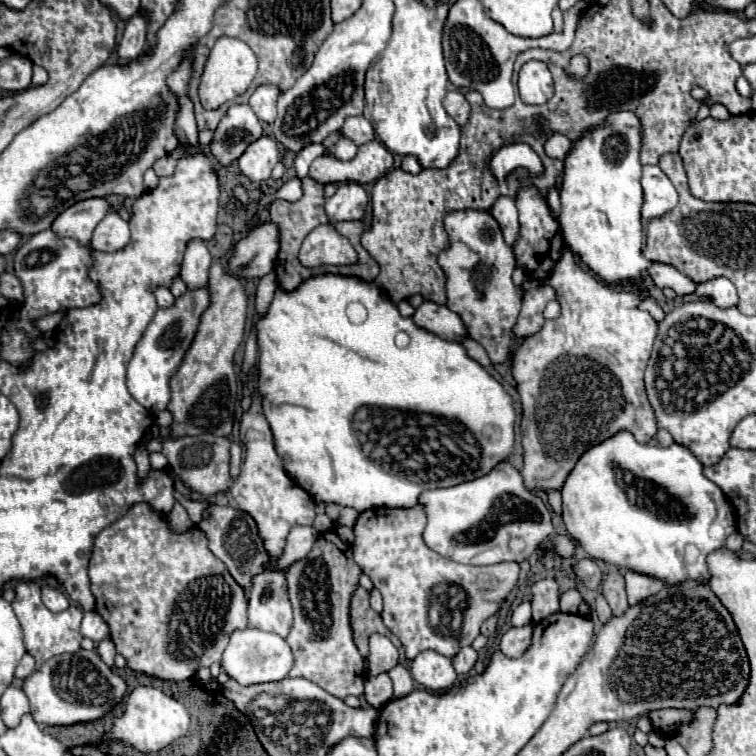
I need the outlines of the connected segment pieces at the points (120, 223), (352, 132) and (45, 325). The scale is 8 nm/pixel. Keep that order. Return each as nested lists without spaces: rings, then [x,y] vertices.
[[[110,212],[94,228],[90,246],[94,250],[100,250],[100,252],[122,250],[122,246],[126,246],[128,240],[130,240],[130,234],[128,232],[130,232],[128,222],[122,220],[116,212]]]
[[[364,116],[346,118],[346,122],[344,122],[344,126],[342,126],[342,134],[344,134],[346,138],[352,138],[356,146],[374,140],[374,128],[372,128],[372,124],[370,124]]]
[[[60,310],[60,312],[54,312],[54,314],[48,314],[46,318],[40,318],[38,322],[36,322],[36,326],[42,330],[42,332],[52,332],[58,324],[60,324],[60,320],[66,316],[66,310]]]

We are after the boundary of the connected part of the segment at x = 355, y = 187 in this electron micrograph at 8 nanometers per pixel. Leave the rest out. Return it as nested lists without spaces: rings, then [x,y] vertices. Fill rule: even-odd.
[[[356,182],[340,184],[336,194],[326,200],[330,212],[334,212],[334,220],[360,220],[366,204],[368,204],[368,196],[364,188]]]

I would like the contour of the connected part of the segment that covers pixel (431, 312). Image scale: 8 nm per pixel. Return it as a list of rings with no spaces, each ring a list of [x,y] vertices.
[[[424,300],[412,318],[418,326],[422,326],[424,330],[430,330],[432,334],[438,334],[440,338],[446,338],[446,340],[468,338],[468,330],[464,326],[462,318],[458,318],[458,314],[448,310],[444,304]]]

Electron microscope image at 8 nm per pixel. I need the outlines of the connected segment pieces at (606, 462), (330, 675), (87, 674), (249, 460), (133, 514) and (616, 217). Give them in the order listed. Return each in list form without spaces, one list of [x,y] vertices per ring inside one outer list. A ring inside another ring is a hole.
[[[618,432],[614,438],[590,448],[574,466],[570,478],[562,486],[564,512],[562,520],[568,534],[594,560],[604,560],[618,568],[662,580],[668,586],[694,580],[698,584],[710,582],[706,556],[724,548],[726,538],[736,530],[734,512],[722,490],[702,474],[704,466],[682,444],[668,448],[654,444],[640,444],[630,432]]]
[[[326,530],[314,542],[310,554],[286,568],[288,598],[294,612],[288,646],[294,654],[290,678],[308,678],[336,698],[350,694],[362,696],[366,682],[366,666],[360,656],[350,628],[350,600],[358,590],[362,576],[360,566],[352,560],[352,548],[334,530]]]
[[[78,650],[74,654],[52,656],[28,678],[24,678],[22,690],[30,700],[30,712],[36,722],[48,726],[70,726],[96,720],[114,704],[118,704],[126,694],[126,682],[114,674],[94,650]]]
[[[256,396],[250,410],[242,416],[240,422],[240,438],[246,446],[246,456],[240,466],[240,476],[236,478],[234,486],[228,490],[228,504],[234,508],[240,508],[248,512],[256,522],[260,536],[264,538],[264,546],[268,554],[278,556],[282,552],[282,546],[286,542],[286,534],[294,526],[312,526],[314,524],[314,500],[306,490],[302,490],[284,470],[282,458],[278,458],[272,442],[272,432],[266,422],[266,418],[260,412],[260,398]]]
[[[136,504],[126,516],[104,528],[94,540],[88,566],[96,612],[110,628],[116,652],[126,658],[126,666],[154,678],[182,682],[192,678],[198,668],[220,662],[222,650],[236,628],[246,628],[246,594],[230,578],[230,572],[206,546],[206,534],[192,526],[184,534],[172,532],[170,524],[148,504]]]
[[[618,112],[610,114],[604,128],[596,128],[586,132],[580,140],[574,142],[574,148],[566,156],[564,164],[564,180],[560,188],[562,198],[562,212],[558,216],[562,236],[566,242],[566,248],[580,256],[580,260],[598,274],[606,284],[618,286],[618,284],[632,284],[642,282],[644,272],[654,264],[652,260],[646,260],[642,254],[642,202],[644,192],[640,186],[640,146],[642,146],[642,134],[640,134],[640,122],[634,112]]]

